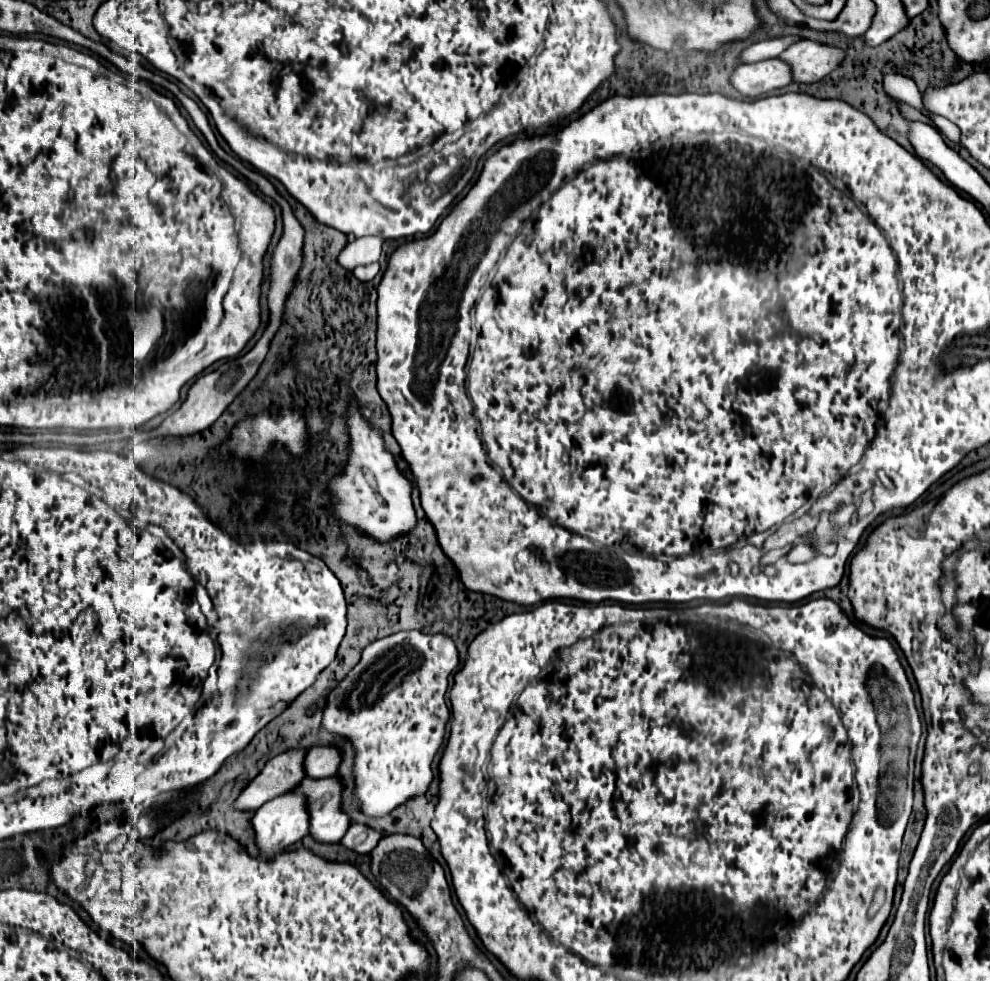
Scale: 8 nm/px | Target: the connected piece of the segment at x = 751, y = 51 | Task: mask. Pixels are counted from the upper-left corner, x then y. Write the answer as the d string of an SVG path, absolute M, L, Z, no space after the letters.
M787 36L787 38L773 38L773 40L755 42L755 44L747 46L745 50L741 50L739 60L741 62L761 62L761 60L777 58L787 48L787 44L797 42L797 40L799 38L795 38L795 36Z

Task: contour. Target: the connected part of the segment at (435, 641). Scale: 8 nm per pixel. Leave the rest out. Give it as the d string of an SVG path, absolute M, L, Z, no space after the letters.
M403 630L365 646L361 660L327 696L321 728L331 734L339 734L353 744L353 796L357 808L365 816L383 818L403 802L425 796L433 780L431 764L443 744L445 724L449 720L449 708L445 704L447 678L457 666L459 652L449 636L423 634L419 630Z

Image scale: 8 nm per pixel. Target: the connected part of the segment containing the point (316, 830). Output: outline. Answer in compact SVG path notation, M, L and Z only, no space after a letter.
M303 778L293 790L307 802L309 836L317 842L337 844L349 828L349 816L341 812L341 782L337 778Z

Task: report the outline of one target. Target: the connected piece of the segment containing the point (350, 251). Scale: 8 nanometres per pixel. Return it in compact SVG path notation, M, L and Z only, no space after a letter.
M366 236L349 242L338 256L338 263L353 271L356 267L378 262L382 253L383 239L380 236Z

